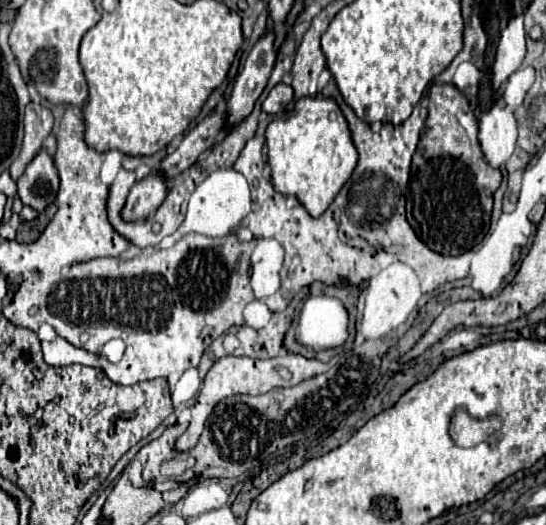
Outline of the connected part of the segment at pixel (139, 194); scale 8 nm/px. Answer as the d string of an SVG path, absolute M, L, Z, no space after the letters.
M155 173L155 175L147 175L145 179L137 181L131 187L129 197L121 209L123 221L143 221L145 217L157 211L165 195L167 195L167 185L165 185L163 175Z

